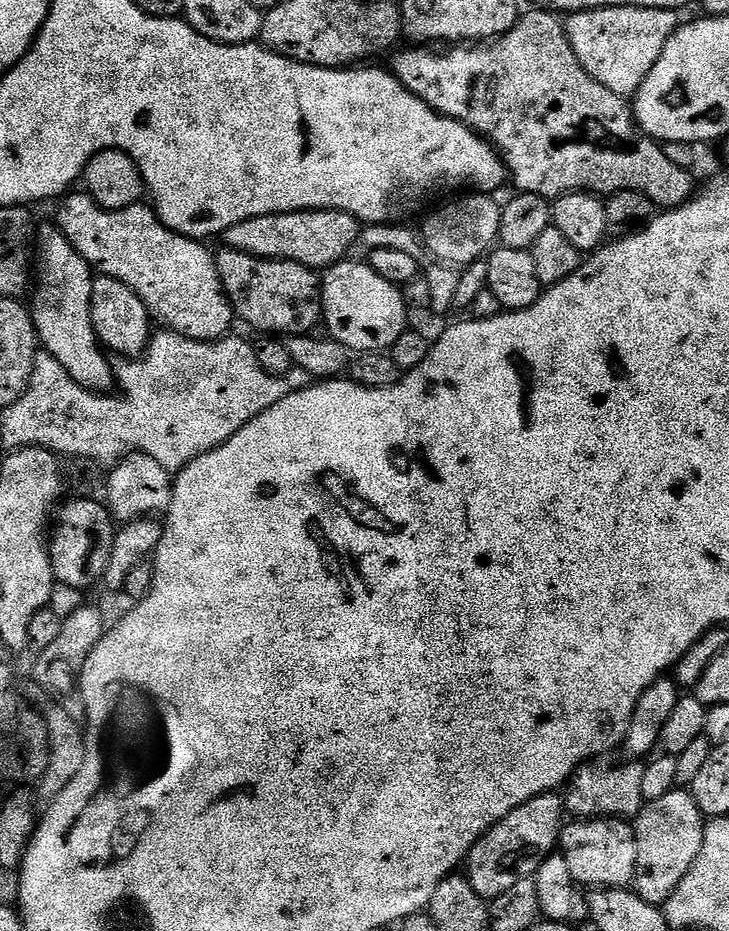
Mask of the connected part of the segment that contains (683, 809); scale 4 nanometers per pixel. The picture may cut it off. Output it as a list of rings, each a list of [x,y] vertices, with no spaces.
[[[673,790],[662,794],[662,798],[650,800],[634,817],[636,841],[638,842],[638,862],[634,891],[646,902],[663,906],[678,890],[678,882],[686,878],[698,850],[702,850],[706,817],[696,805],[691,791]]]

